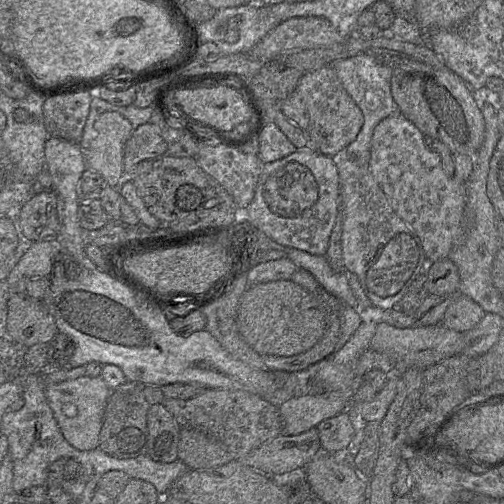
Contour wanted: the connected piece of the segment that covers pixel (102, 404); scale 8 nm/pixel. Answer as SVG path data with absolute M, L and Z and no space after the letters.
M85 375L74 380L66 380L45 386L48 405L53 411L61 433L69 444L81 451L98 448L109 394L110 388L101 376L92 378Z

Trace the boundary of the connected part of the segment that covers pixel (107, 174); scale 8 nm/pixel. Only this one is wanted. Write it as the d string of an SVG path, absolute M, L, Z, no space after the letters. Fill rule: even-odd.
M112 111L102 113L94 124L94 139L85 151L86 167L100 173L107 186L119 188L124 181L123 150L133 130L128 119Z

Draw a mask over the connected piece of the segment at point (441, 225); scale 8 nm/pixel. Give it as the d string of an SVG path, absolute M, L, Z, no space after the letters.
M401 112L384 118L375 127L368 167L393 210L419 237L428 262L448 258L450 251L464 235L466 184L459 183L446 174L440 156L427 146L423 133Z

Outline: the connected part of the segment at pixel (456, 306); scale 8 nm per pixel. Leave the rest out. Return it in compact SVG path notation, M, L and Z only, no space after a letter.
M461 294L447 308L440 324L448 329L464 333L473 329L485 313L478 303Z

